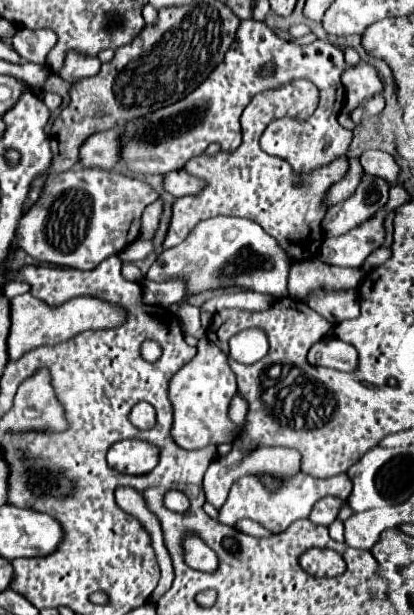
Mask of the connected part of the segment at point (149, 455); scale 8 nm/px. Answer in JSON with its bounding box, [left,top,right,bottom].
[107,439,159,475]

